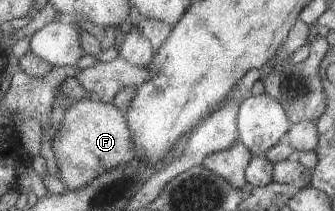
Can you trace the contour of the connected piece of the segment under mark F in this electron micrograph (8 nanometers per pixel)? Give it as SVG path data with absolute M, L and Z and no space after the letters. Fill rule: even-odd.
M88 96L75 100L64 111L60 128L54 133L51 144L60 181L69 190L76 190L110 169L129 164L136 157L131 141L124 116L111 103Z

